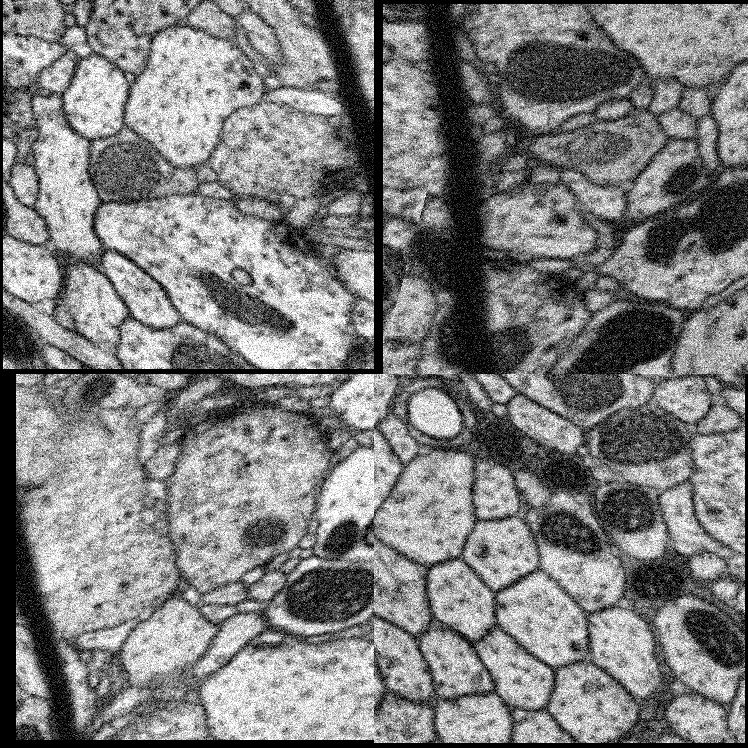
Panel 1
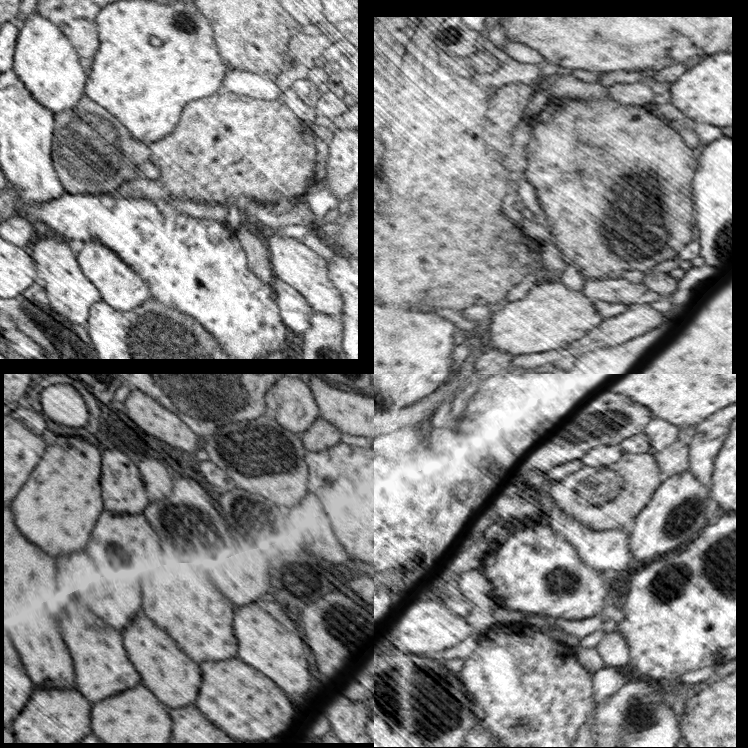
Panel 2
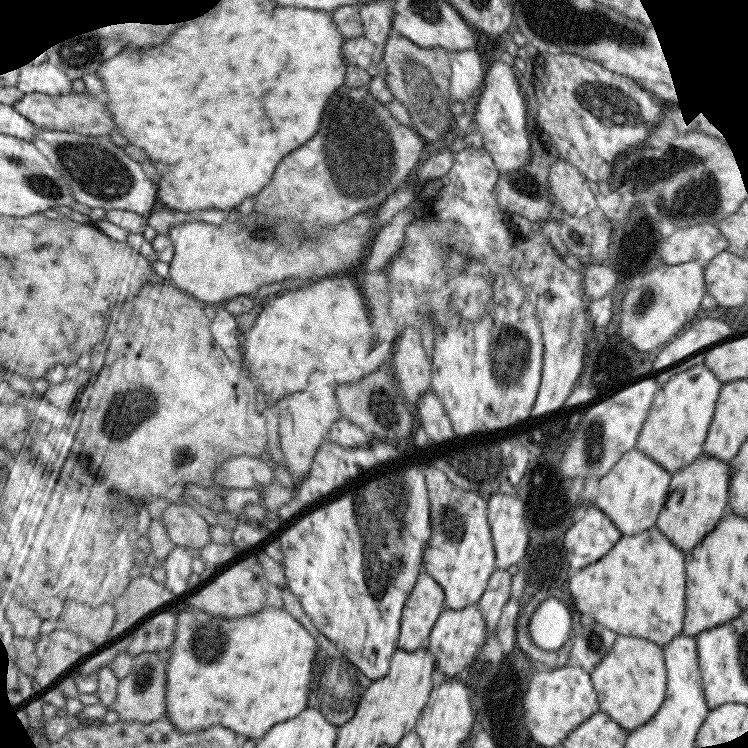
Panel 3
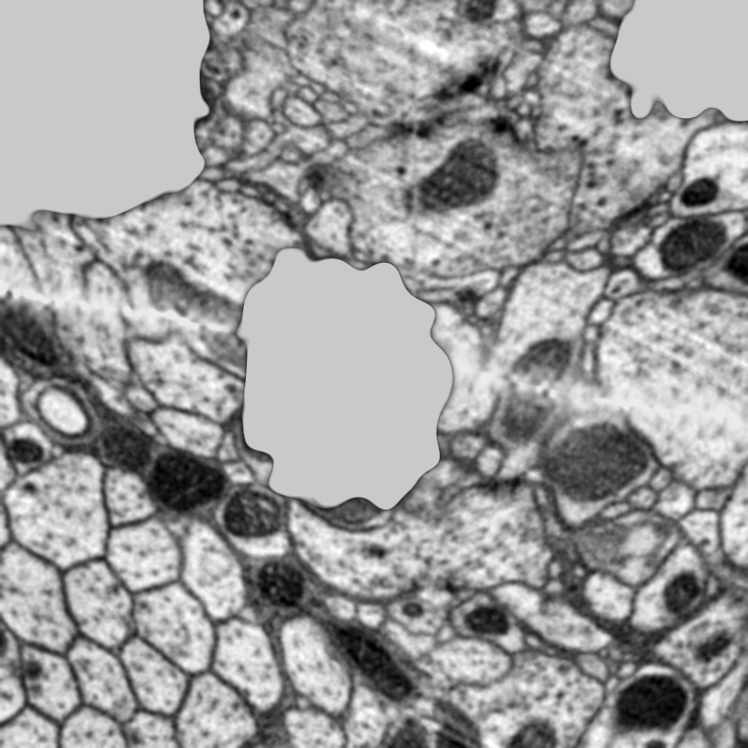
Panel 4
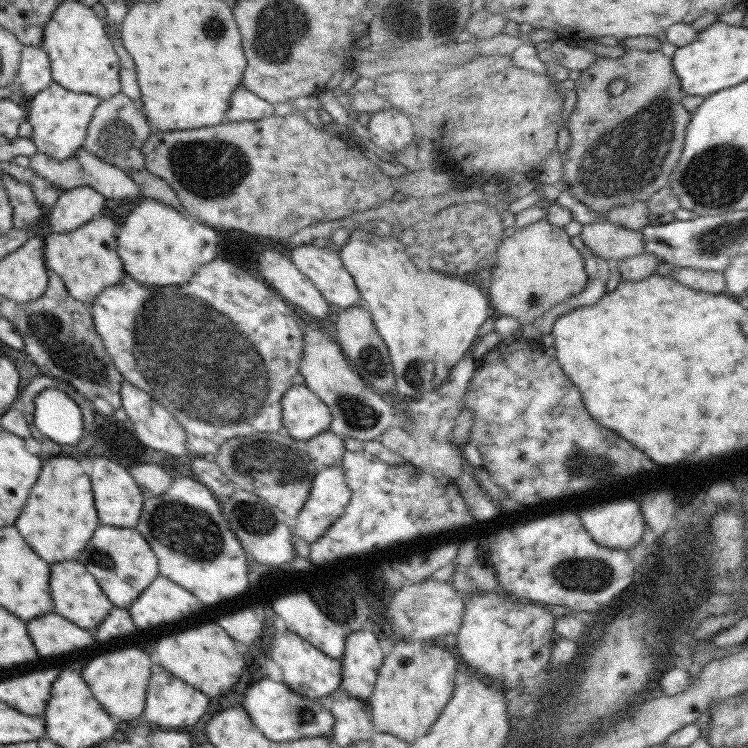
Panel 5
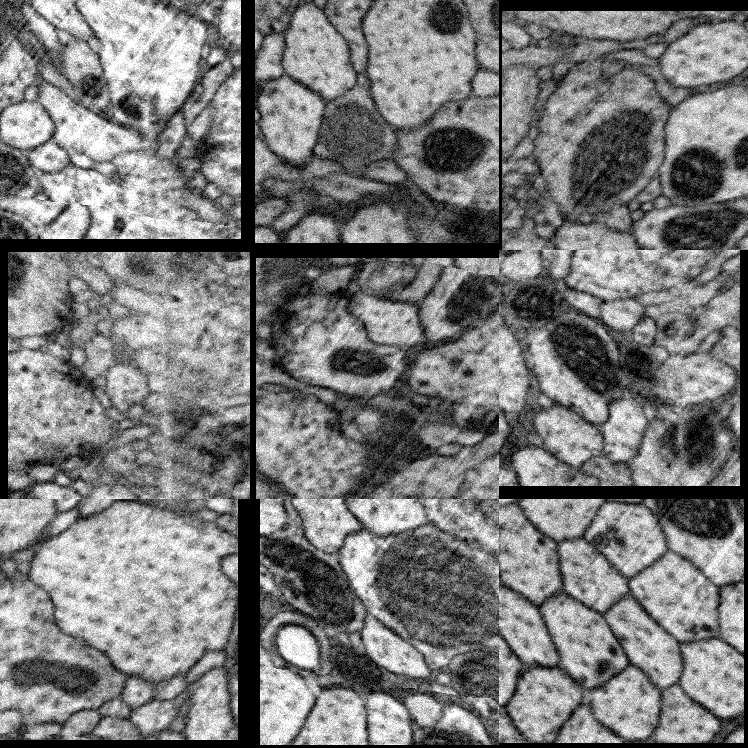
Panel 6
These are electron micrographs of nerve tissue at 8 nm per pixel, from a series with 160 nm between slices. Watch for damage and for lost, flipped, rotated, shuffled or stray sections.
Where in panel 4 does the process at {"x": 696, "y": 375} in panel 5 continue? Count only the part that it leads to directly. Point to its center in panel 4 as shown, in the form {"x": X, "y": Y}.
{"x": 694, "y": 378}

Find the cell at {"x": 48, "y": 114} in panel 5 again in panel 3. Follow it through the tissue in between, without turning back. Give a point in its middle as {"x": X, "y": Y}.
{"x": 388, "y": 709}

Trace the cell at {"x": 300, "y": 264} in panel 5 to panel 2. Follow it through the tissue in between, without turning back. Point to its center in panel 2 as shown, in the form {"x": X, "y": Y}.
{"x": 290, "y": 260}

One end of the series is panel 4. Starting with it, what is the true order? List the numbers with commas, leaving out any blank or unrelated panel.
4, 3, 1, 2, 6, 5

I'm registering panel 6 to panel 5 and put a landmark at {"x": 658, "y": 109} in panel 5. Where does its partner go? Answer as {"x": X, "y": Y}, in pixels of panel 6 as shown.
{"x": 640, "y": 105}

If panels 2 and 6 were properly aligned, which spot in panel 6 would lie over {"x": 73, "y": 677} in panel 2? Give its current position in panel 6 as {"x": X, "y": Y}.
{"x": 564, "y": 665}

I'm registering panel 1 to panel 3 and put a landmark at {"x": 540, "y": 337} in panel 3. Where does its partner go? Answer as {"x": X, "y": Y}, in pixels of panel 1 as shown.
{"x": 731, "y": 535}

